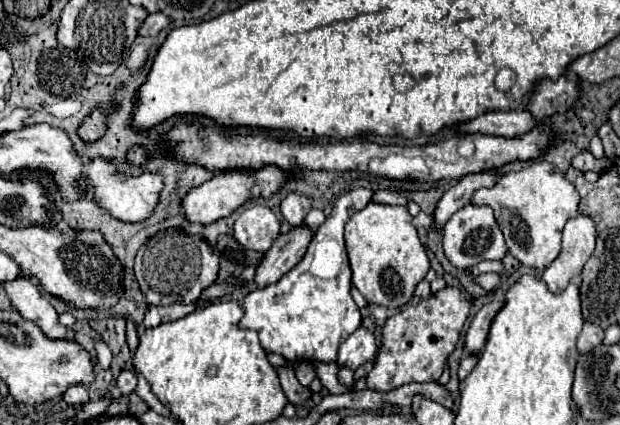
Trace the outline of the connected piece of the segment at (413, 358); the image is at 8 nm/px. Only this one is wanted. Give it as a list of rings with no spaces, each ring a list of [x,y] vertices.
[[[443,288],[429,300],[407,306],[399,314],[387,318],[383,326],[383,348],[377,356],[373,370],[367,376],[367,388],[375,392],[391,392],[409,382],[435,382],[439,380],[447,356],[459,340],[461,328],[469,316],[471,302],[461,296],[457,288]]]

